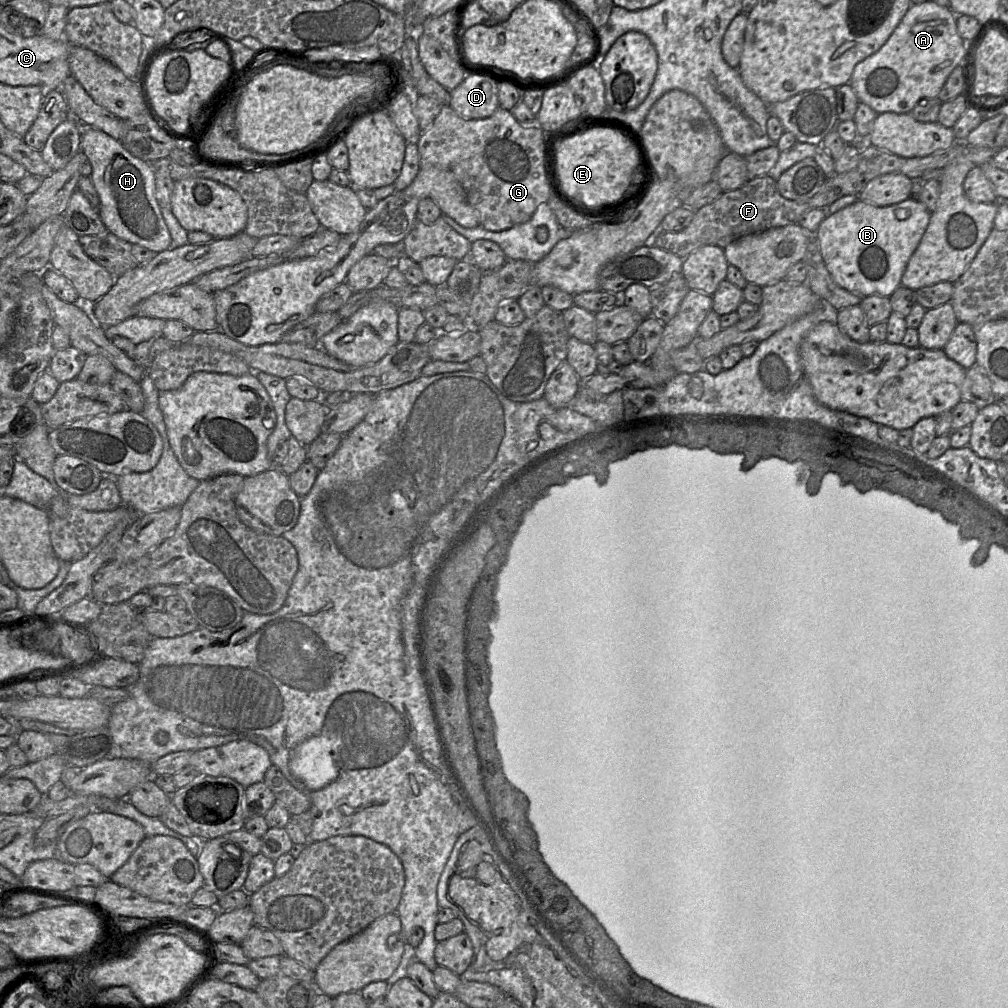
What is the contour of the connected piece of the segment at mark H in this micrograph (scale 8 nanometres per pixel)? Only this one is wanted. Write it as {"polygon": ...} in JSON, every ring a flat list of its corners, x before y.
{"polygon":[[82,127,80,149,92,166,90,179,99,196,98,213,106,229,156,254,168,250,172,240,155,197,155,172,151,164,134,157,120,141,95,128]]}

